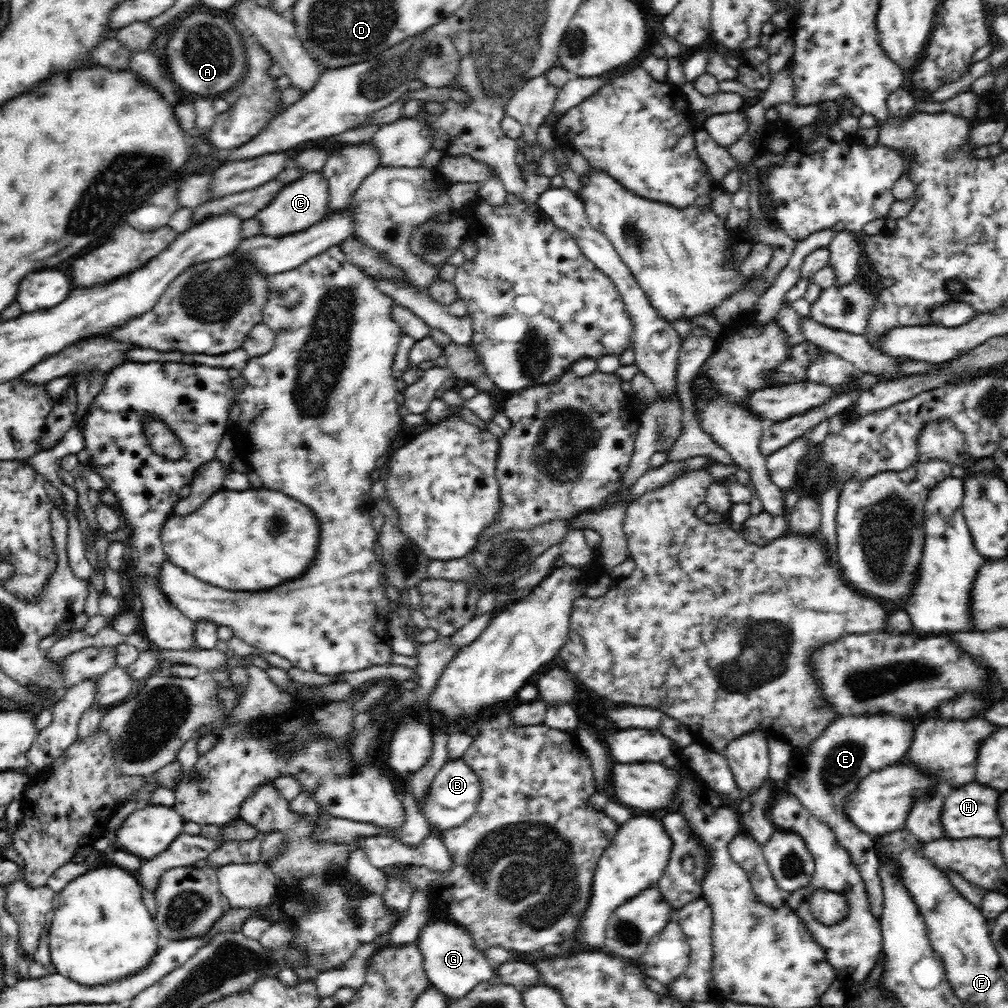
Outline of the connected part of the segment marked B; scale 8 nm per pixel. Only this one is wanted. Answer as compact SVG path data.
M460 759L449 760L436 774L432 784L421 798L421 812L425 821L436 830L450 830L462 826L477 809L481 799L481 782L479 776Z

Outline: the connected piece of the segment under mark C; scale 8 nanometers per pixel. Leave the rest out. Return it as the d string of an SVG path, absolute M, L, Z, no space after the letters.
M312 171L304 173L299 179L288 183L278 192L276 198L260 210L257 216L262 221L264 228L263 235L266 236L286 236L286 234L294 234L294 232L302 232L308 230L310 226L322 220L328 213L330 208L330 189L328 188L328 179L323 171Z

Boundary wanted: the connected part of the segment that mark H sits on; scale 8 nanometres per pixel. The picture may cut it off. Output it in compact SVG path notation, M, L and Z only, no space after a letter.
M978 781L958 787L945 798L942 808L942 823L948 833L948 838L999 838L1006 832L1004 821L1000 819L998 806L1000 806L1000 790L994 790Z

